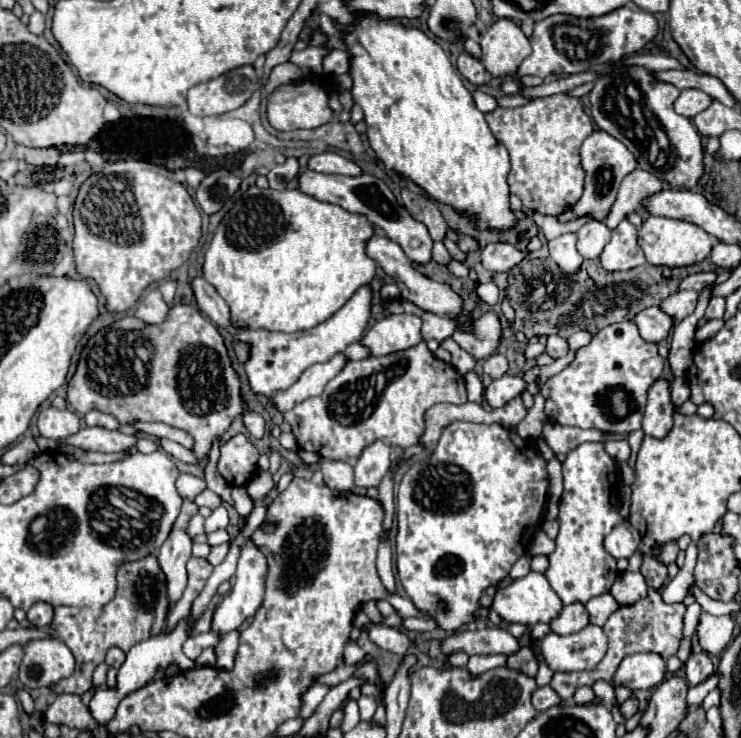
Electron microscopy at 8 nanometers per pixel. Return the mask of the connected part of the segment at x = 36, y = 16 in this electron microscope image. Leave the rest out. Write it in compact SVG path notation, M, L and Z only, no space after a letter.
M35 10L35 12L31 14L31 18L29 18L27 28L29 28L33 34L43 34L43 30L45 30L45 16Z

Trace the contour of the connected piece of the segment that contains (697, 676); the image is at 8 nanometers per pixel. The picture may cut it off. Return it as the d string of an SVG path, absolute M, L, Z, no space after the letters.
M693 652L689 654L685 662L685 680L689 686L697 686L699 682L707 680L713 674L713 662L707 656L707 652Z

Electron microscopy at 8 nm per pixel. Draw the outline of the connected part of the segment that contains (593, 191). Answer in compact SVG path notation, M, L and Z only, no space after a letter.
M595 130L581 144L581 168L585 170L585 190L583 190L583 196L579 198L579 202L571 210L573 210L573 214L577 218L589 216L593 220L603 220L609 214L609 210L611 210L611 206L615 202L615 196L617 196L617 190L619 190L621 180L631 170L637 168L635 156L617 138L611 138L603 130Z

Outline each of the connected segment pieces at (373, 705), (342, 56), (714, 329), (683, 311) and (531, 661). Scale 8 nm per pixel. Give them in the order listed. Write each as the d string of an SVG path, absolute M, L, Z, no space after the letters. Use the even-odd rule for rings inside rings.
M361 696L359 708L361 708L361 720L371 720L375 710L377 710L377 702L375 702L373 696Z
M331 50L323 58L323 72L327 76L339 76L349 70L349 52L347 50Z
M711 320L711 322L707 322L705 326L701 326L701 328L697 330L695 340L697 340L697 342L707 342L707 340L711 340L711 338L721 330L721 326L723 326L723 320Z
M679 290L671 298L665 298L659 304L659 308L665 314L669 314L675 320L675 324L679 324L683 318L693 314L693 310L697 306L697 298L699 298L699 294L695 290Z
M523 646L515 654L511 654L507 658L507 664L515 670L523 670L529 676L535 676L535 656L533 656L533 650L529 646Z

